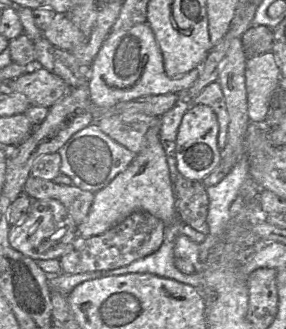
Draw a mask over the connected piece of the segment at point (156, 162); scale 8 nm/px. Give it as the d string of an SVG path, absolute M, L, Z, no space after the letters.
M160 124L150 127L141 151L133 162L106 187L94 193L86 219L77 226L78 235L89 238L101 235L128 215L145 211L169 225L178 220L174 187L171 183L165 151L160 141Z

